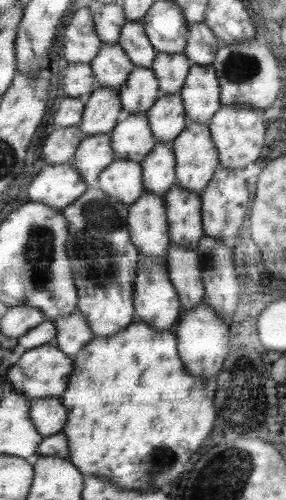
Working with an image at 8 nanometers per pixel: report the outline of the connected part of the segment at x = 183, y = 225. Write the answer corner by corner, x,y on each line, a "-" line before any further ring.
178,184
168,190
164,201
170,243
197,250
204,237
203,199

